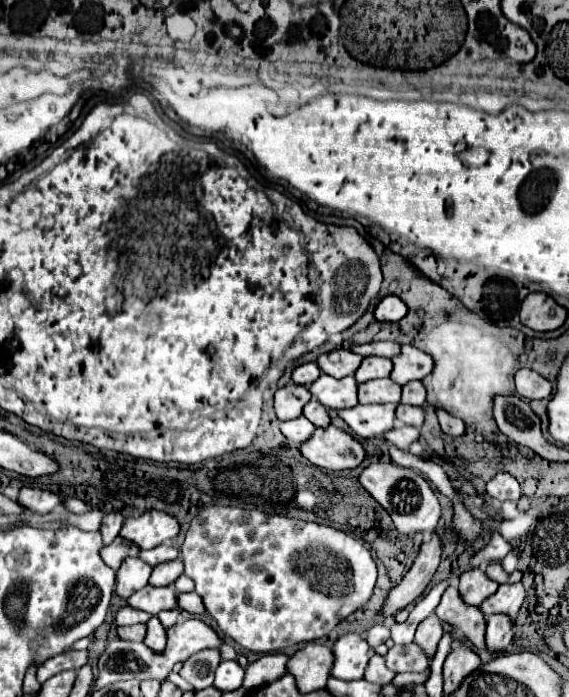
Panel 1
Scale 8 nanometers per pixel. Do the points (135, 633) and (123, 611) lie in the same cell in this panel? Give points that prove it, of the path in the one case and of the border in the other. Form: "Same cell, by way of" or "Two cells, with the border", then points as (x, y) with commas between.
Two cells, with the border (117, 627), (131, 626), (134, 624), (145, 624)

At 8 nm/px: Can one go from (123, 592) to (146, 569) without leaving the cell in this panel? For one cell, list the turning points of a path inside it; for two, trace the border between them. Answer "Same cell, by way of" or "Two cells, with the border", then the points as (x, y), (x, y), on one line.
Same cell, by way of (133, 578)

